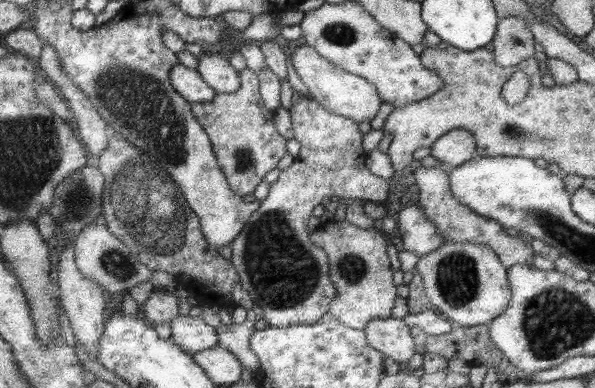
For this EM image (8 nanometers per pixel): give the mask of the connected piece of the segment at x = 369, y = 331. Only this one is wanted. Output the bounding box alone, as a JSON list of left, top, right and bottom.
[362,318,415,364]

